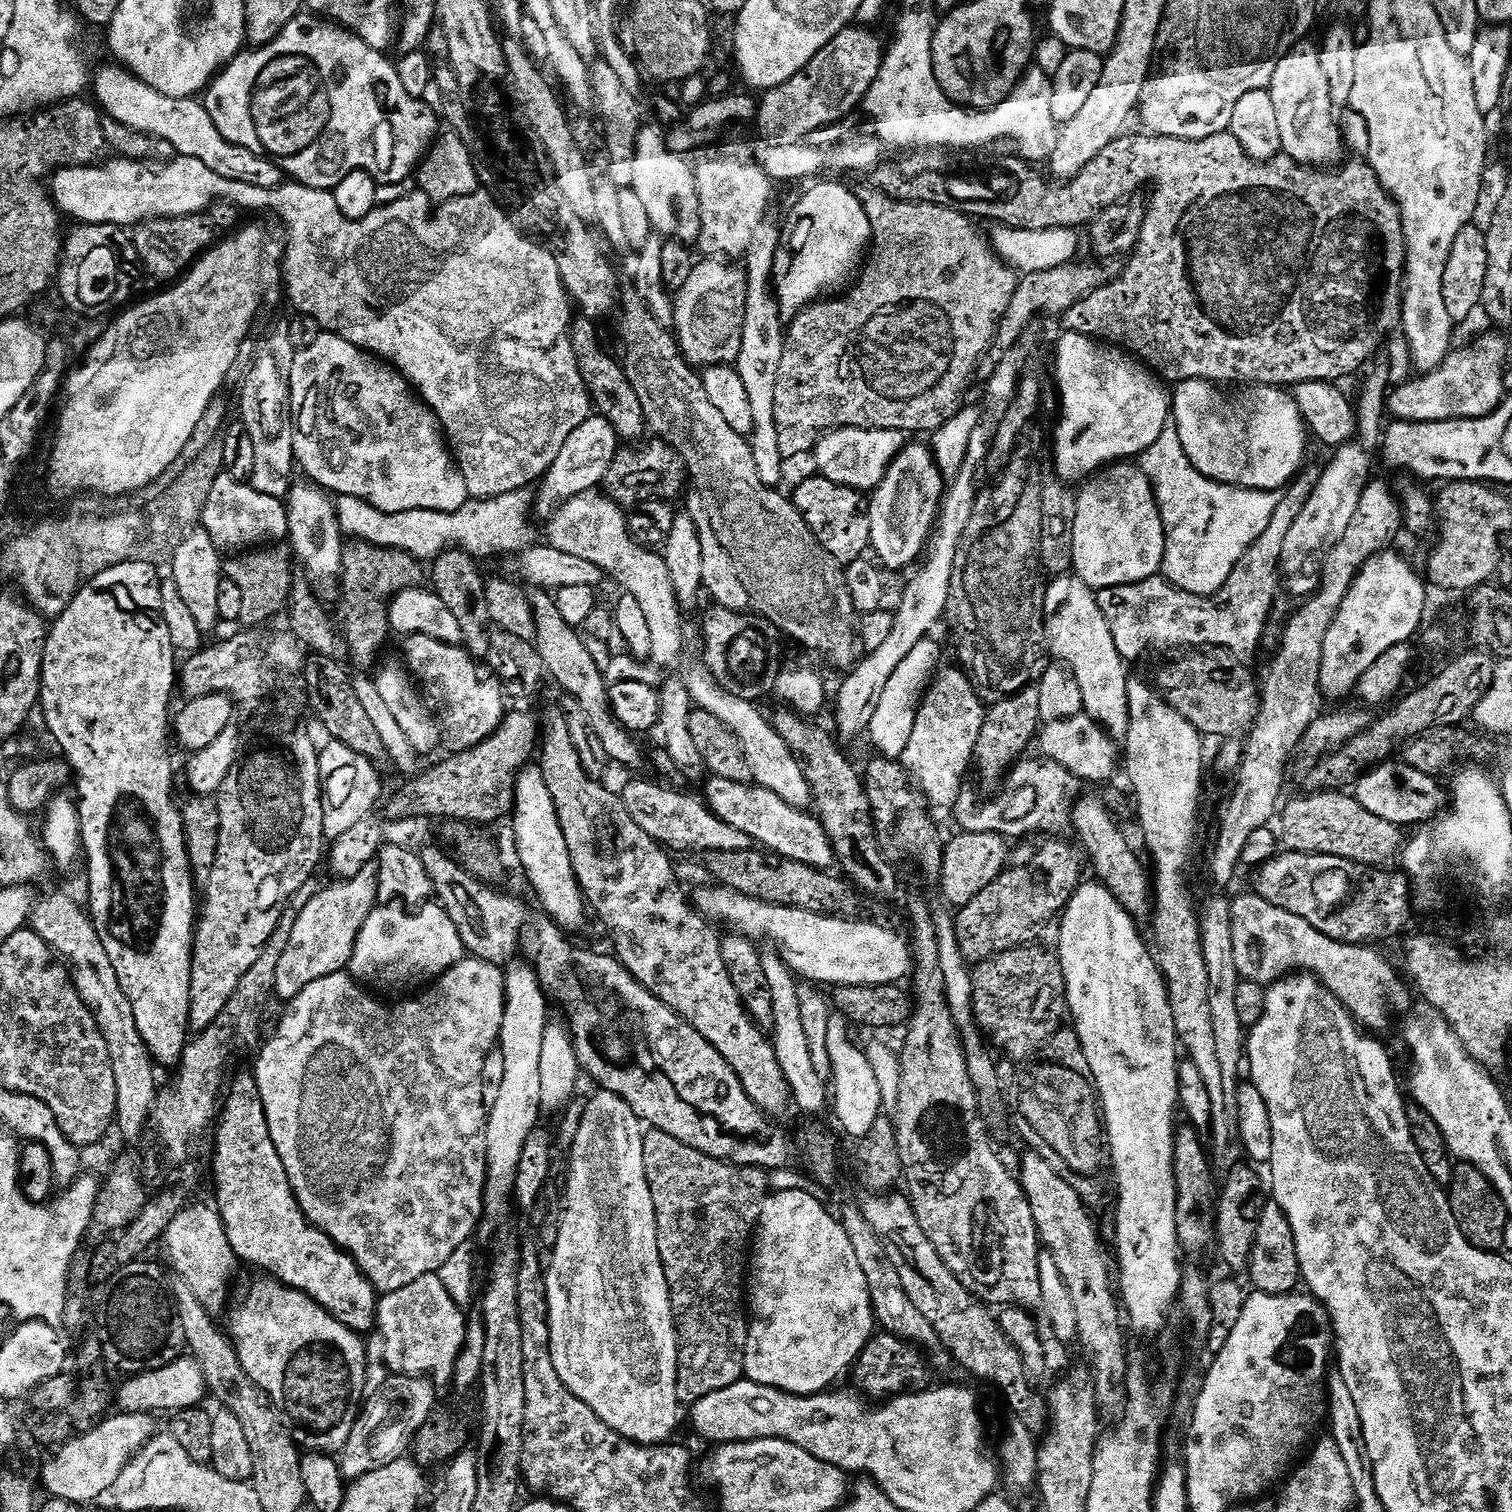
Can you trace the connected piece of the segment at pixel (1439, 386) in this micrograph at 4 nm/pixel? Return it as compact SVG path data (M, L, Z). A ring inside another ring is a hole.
M1488 332L1485 336L1478 337L1473 344L1459 348L1449 352L1439 368L1416 378L1420 380L1409 379L1401 383L1397 387L1401 388L1393 396L1391 393L1387 397L1387 411L1395 419L1418 422L1477 420L1480 416L1495 412L1505 399L1504 363L1508 360L1507 342Z

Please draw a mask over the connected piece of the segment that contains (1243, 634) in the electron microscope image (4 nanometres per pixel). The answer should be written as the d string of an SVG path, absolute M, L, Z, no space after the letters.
M1305 467L1283 489L1278 508L1272 509L1268 517L1268 524L1257 533L1248 544L1244 545L1236 560L1229 568L1230 576L1214 595L1192 595L1169 584L1161 575L1154 575L1149 579L1134 584L1105 585L1096 593L1096 605L1102 610L1107 620L1111 636L1114 638L1115 648L1119 650L1125 661L1132 662L1140 654L1139 642L1160 642L1168 646L1216 646L1224 648L1238 658L1250 658L1260 646L1264 631L1268 628L1268 619L1272 616L1272 607L1276 604L1276 591L1282 588L1282 573L1280 559L1282 558L1282 542L1286 542L1286 534L1290 534L1290 526L1294 526L1294 518L1302 514L1302 506L1314 494L1314 486L1318 486L1321 469Z

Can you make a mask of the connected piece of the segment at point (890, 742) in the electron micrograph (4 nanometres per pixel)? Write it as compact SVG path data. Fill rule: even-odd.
M926 638L917 646L910 648L876 701L875 712L869 724L868 738L871 738L873 744L878 748L876 750L888 759L903 757L906 742L910 740L910 734L913 733L920 701L923 700L928 685L941 663L939 660L940 648L932 641L932 638Z

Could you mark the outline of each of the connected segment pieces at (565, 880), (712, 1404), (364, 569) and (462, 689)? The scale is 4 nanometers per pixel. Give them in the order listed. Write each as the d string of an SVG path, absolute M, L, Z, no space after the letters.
M529 765L520 772L516 783L513 818L518 860L526 870L528 880L547 913L546 916L564 930L571 932L578 929L584 922L586 901L574 874L573 860L570 858L569 847L566 846L555 802L539 765Z
M741 1378L739 1382L724 1387L722 1390L706 1395L702 1399L696 1400L695 1404L691 1405L692 1424L697 1434L710 1441L713 1444L729 1444L729 1443L744 1443L747 1440L784 1440L791 1442L792 1445L798 1446L800 1449L806 1450L808 1454L813 1454L819 1461L824 1461L828 1465L834 1465L840 1471L845 1471L848 1467L848 1392L840 1390L826 1390L822 1393L816 1393L812 1396L798 1396L790 1392L784 1392L778 1388L765 1387L760 1383L754 1383L747 1378Z
M356 542L345 551L342 581L344 580L345 596L348 603L348 644L352 647L352 656L360 664L372 664L380 647L388 640L389 601L394 594L407 588L417 587L416 570L410 564L394 564L394 553L390 548L376 548L373 544Z
M409 635L403 642L408 651L408 672L418 681L427 699L436 700L434 712L442 729L443 747L448 747L449 753L478 746L500 729L506 715L506 695L500 680L487 680L476 665L479 663L463 647L423 635Z

